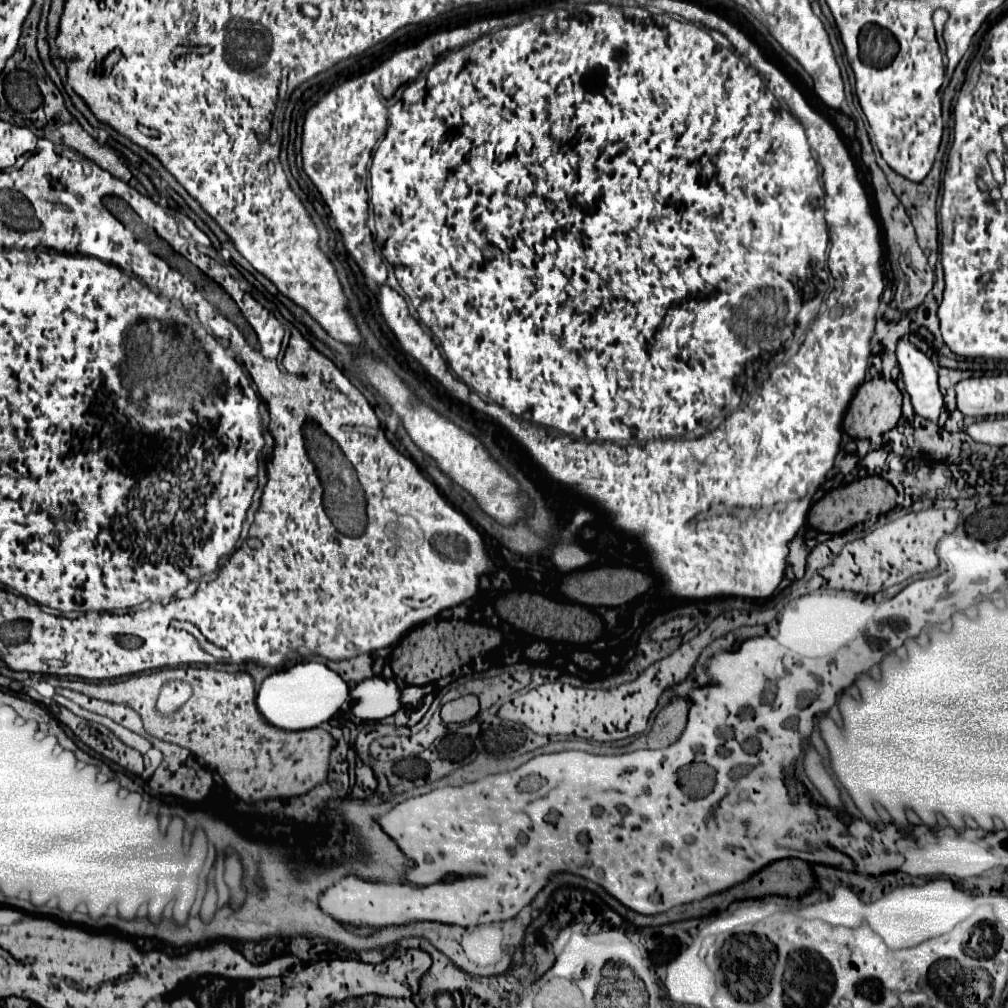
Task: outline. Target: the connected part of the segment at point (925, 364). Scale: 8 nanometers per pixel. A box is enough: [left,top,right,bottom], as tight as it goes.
[896,340,944,422]

